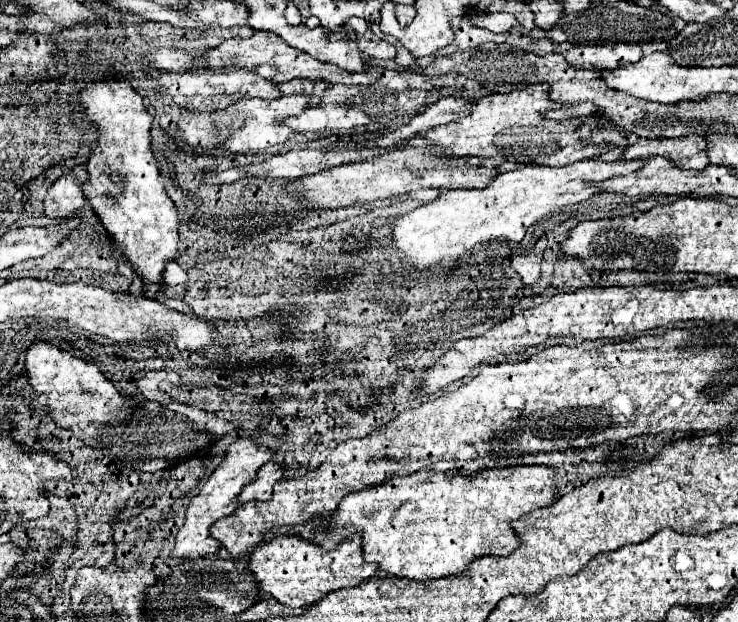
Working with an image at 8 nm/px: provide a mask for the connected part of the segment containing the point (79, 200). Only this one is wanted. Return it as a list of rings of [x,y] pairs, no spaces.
[[[75,167],[63,177],[59,177],[45,195],[45,215],[51,219],[65,219],[85,207],[83,183],[87,179],[87,171],[83,167]]]

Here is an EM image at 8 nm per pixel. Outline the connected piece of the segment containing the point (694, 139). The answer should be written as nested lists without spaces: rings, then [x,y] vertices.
[[[689,135],[681,139],[637,139],[633,145],[625,147],[623,159],[645,159],[649,155],[663,155],[683,169],[705,169],[709,165],[707,143],[701,135]]]

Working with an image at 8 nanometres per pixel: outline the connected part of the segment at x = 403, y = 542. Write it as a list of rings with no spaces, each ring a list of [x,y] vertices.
[[[511,465],[479,471],[475,475],[417,471],[345,495],[327,525],[311,521],[295,529],[273,529],[267,537],[275,533],[295,533],[325,549],[333,549],[333,545],[341,543],[351,533],[361,531],[365,561],[377,563],[395,577],[439,579],[461,573],[467,563],[477,557],[513,553],[519,547],[519,535],[513,531],[511,523],[533,509],[553,505],[557,501],[555,493],[553,467],[547,465]]]

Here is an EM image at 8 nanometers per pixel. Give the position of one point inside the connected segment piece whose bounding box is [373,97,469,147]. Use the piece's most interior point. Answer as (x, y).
(448, 109)

